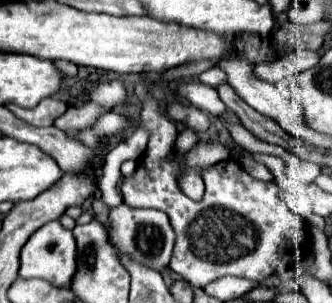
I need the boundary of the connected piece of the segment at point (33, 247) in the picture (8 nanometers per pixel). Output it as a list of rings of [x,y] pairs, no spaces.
[[[48,222],[38,228],[20,252],[20,276],[22,278],[44,278],[54,286],[68,286],[76,268],[76,240],[70,230],[60,222]]]

